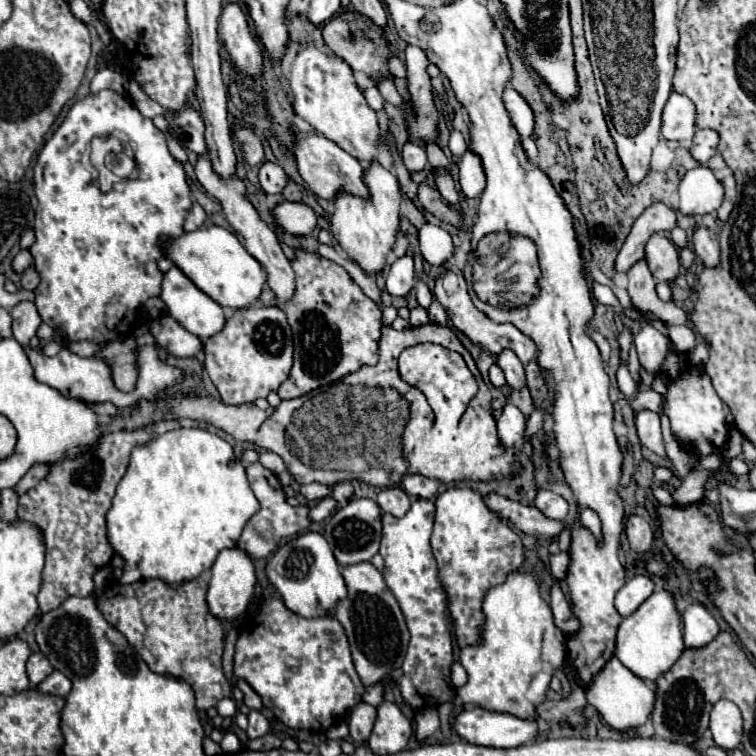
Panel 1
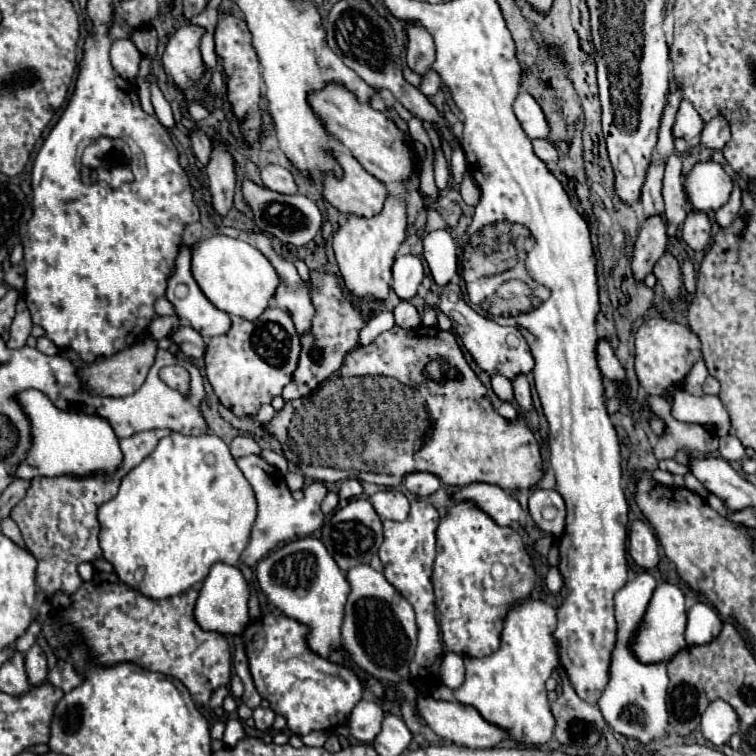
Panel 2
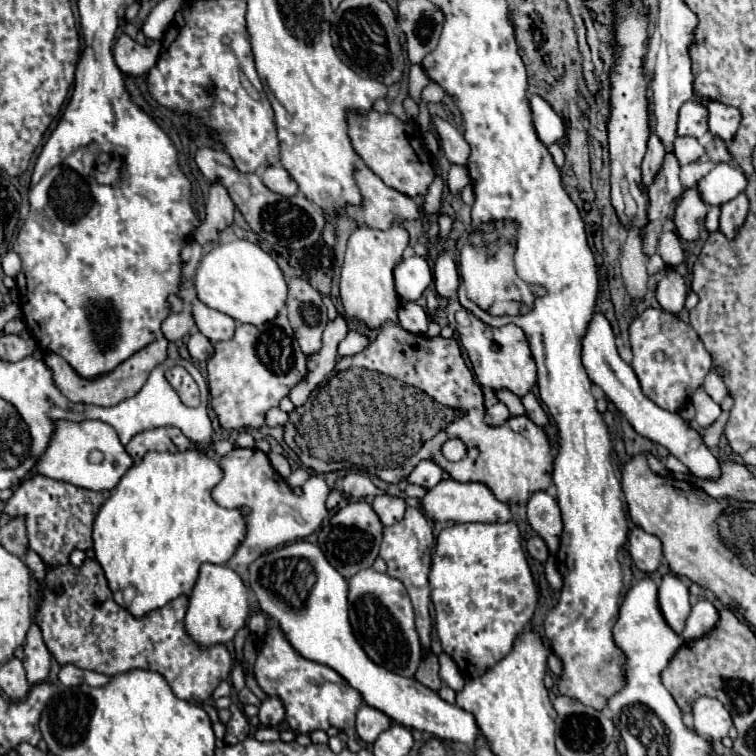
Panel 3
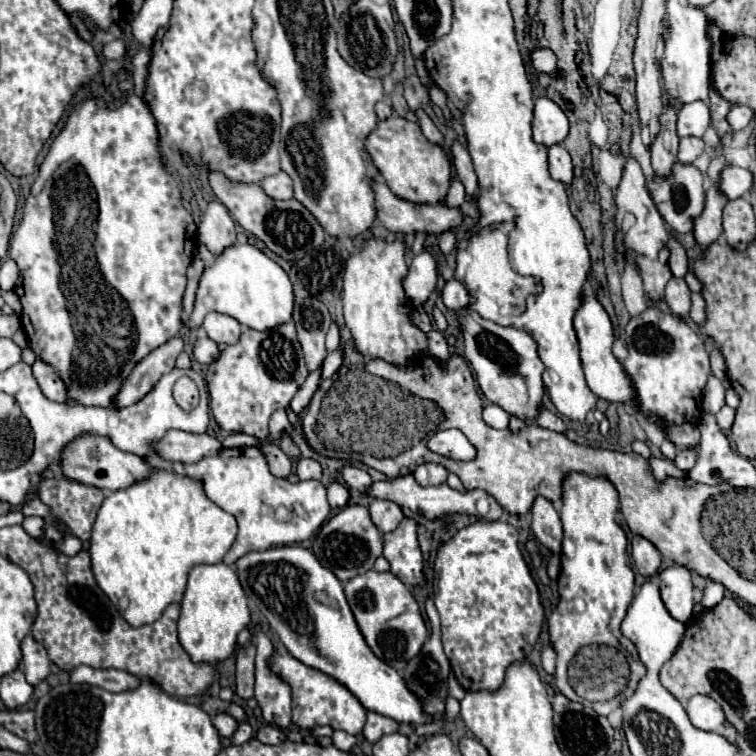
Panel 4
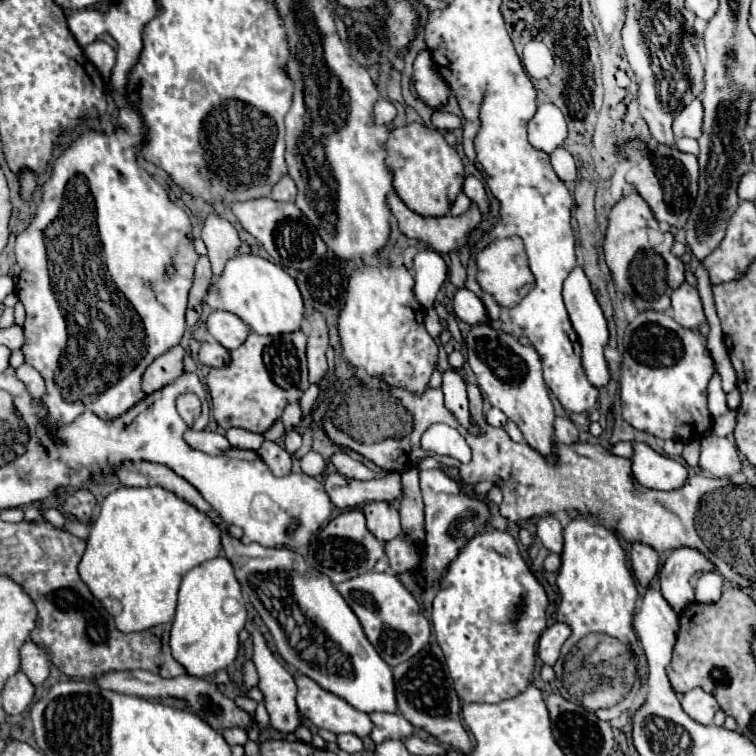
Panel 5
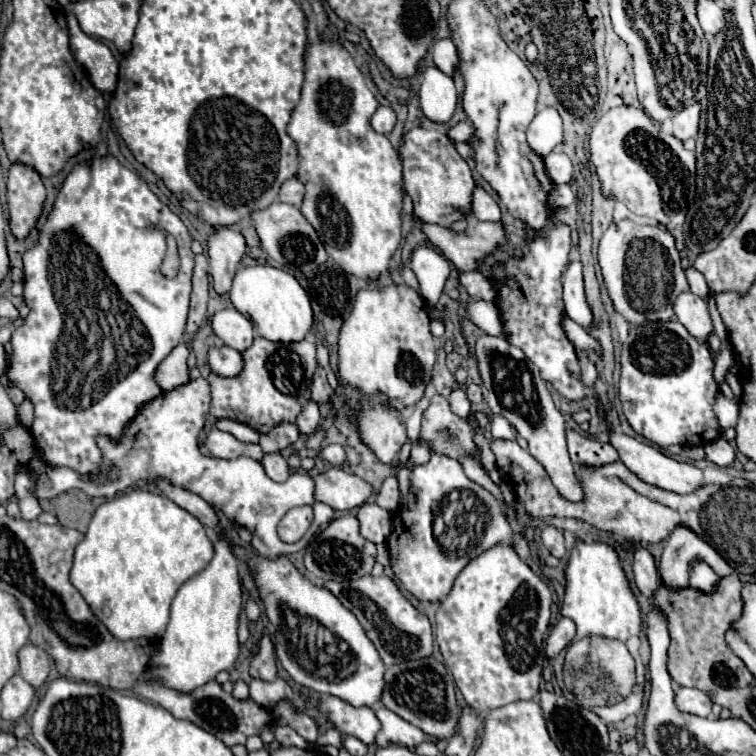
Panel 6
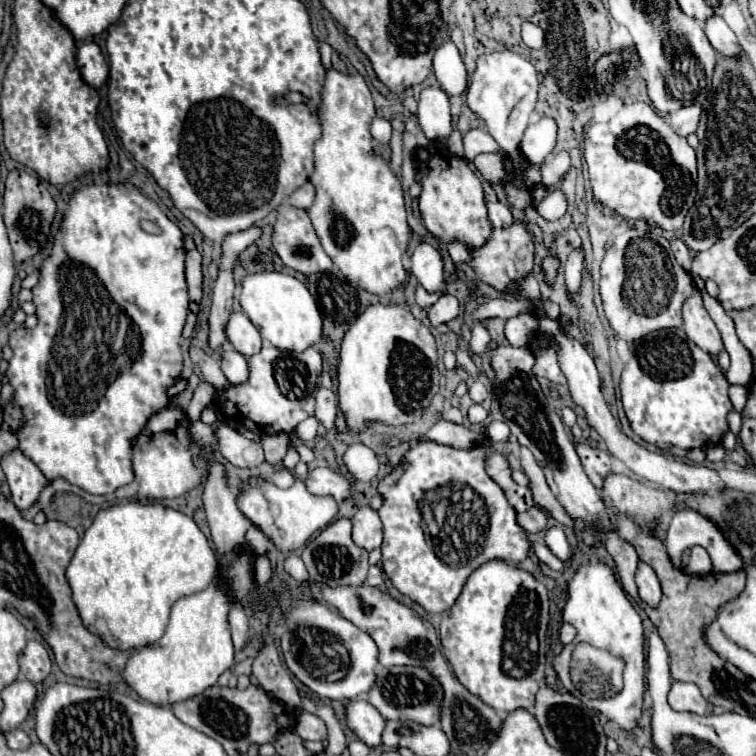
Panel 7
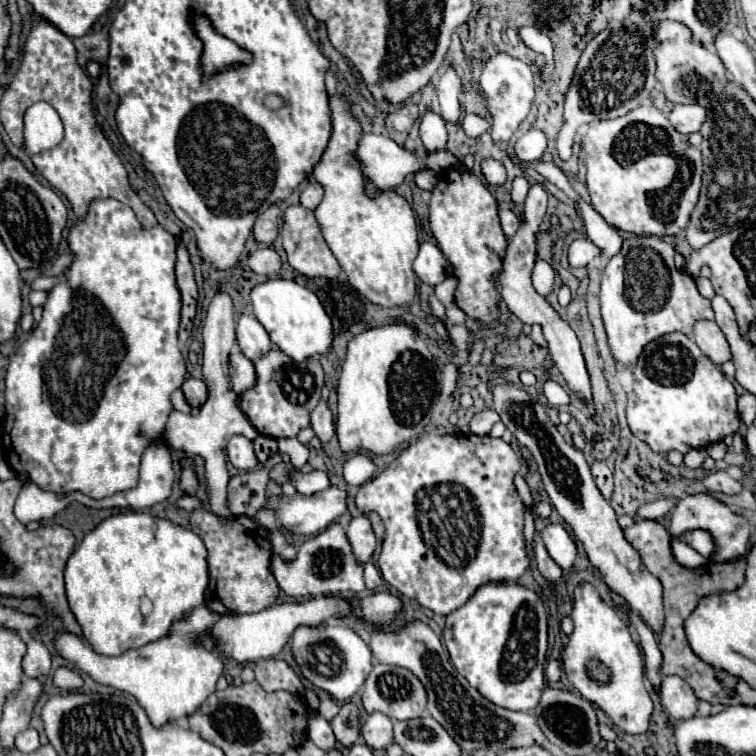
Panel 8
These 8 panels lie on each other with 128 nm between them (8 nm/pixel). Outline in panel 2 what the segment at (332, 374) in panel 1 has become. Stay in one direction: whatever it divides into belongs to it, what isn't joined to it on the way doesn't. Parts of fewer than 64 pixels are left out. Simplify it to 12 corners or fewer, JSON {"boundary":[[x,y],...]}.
{"boundary":[[310,270],[316,312],[284,400],[340,370],[366,324],[336,274]]}

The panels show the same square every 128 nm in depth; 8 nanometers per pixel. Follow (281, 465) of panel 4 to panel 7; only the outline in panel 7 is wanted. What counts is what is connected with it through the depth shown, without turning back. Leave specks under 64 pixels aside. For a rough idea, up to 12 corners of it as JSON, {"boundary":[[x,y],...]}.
{"boundary":[[278,468],[272,480],[278,488],[290,488],[294,484],[292,472]]}

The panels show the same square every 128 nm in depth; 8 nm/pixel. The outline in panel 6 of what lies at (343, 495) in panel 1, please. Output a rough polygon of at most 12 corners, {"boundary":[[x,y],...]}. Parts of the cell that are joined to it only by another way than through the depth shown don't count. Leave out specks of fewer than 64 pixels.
{"boundary":[[340,444],[326,446],[320,456],[334,466],[346,464]]}

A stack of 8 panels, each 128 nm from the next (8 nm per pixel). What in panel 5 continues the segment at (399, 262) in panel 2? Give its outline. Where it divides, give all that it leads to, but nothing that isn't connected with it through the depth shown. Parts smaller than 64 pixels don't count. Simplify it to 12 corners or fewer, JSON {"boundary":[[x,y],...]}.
{"boundary":[[436,250],[414,256],[414,296],[430,310],[448,274]]}

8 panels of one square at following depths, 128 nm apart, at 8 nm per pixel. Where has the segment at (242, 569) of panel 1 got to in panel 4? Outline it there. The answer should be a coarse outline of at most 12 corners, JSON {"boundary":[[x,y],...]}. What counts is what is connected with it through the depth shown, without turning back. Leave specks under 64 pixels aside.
{"boundary":[[226,564],[194,566],[178,638],[194,662],[222,662],[250,624]]}

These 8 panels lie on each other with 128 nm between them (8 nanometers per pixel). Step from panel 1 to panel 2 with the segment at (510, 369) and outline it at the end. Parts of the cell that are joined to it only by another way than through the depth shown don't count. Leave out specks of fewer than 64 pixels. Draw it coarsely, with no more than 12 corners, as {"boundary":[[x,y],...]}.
{"boundary":[[526,374],[512,378],[514,398],[524,408],[532,408]]}

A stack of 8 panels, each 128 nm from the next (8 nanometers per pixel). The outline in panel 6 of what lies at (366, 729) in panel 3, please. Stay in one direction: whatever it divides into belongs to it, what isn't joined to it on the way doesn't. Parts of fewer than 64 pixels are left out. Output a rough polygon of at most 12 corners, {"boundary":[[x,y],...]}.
{"boundary":[[376,708],[382,724],[378,746],[402,744],[412,750],[436,740],[406,722],[396,712]]}

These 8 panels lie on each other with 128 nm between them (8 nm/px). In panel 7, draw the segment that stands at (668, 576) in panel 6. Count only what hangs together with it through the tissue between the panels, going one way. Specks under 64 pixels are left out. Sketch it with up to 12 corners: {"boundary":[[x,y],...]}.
{"boundary":[[678,510],[666,534],[670,562],[702,546],[716,572],[742,570],[742,558],[702,514]]}

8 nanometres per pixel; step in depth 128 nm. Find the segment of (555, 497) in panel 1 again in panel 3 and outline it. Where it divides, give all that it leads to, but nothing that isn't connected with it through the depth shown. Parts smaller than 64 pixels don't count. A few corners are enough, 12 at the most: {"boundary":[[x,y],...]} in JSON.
{"boundary":[[534,492],[528,522],[556,554],[562,516],[556,498]]}

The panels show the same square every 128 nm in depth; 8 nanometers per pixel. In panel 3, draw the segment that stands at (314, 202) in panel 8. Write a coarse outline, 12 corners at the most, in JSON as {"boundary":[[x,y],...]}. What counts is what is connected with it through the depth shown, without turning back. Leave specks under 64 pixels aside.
{"boundary":[[268,166],[262,182],[272,192],[294,196],[298,184],[282,166]]}

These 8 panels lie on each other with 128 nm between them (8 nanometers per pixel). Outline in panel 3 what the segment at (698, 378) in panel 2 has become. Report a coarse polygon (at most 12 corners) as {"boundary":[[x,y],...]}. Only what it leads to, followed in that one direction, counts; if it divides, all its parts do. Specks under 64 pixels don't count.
{"boundary":[[702,386],[690,396],[696,422],[710,426],[720,416],[720,406]]}

